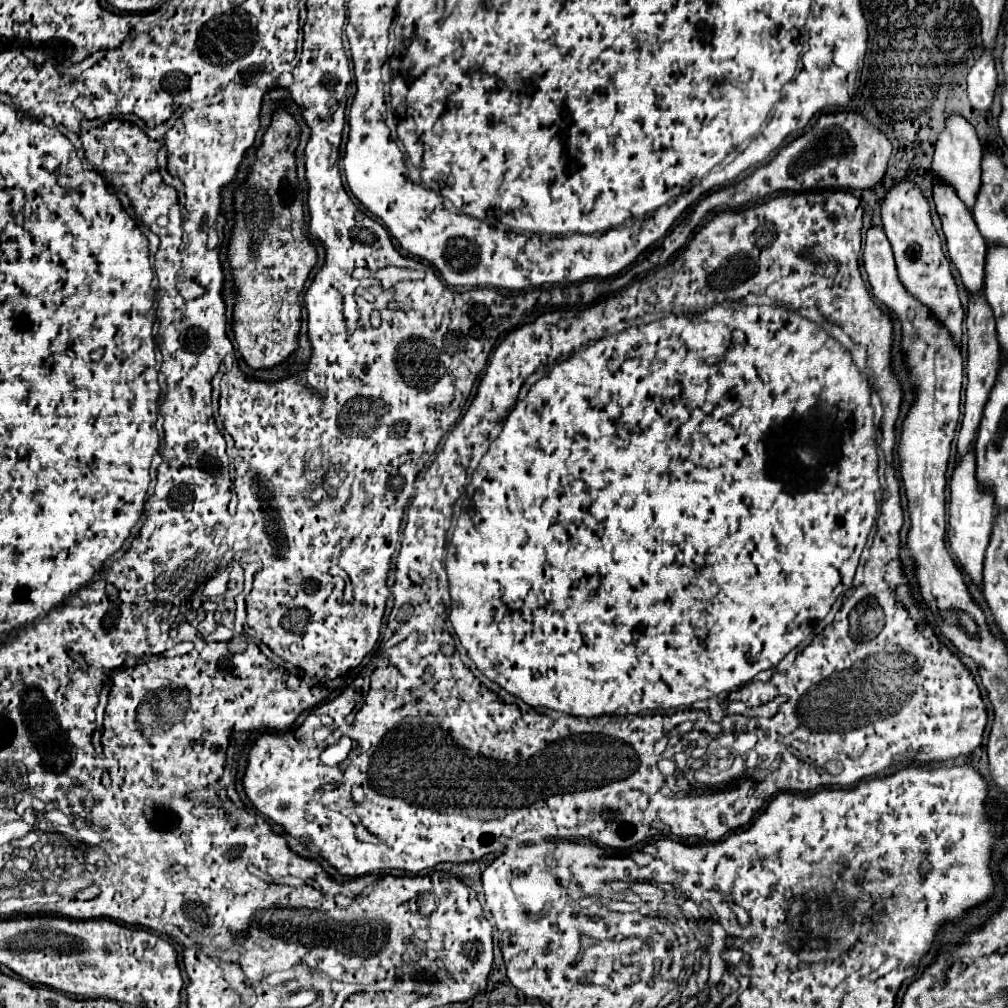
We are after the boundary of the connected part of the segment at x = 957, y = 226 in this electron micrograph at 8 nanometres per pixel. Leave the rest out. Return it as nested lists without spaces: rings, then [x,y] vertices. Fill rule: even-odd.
[[[933,180],[933,200],[935,200],[935,208],[937,214],[943,222],[943,234],[947,240],[947,250],[949,250],[949,258],[951,262],[957,266],[961,280],[967,288],[967,292],[975,294],[983,290],[983,276],[985,276],[985,240],[981,240],[981,232],[977,232],[977,224],[973,224],[973,216],[969,212],[969,208],[965,208],[965,204],[961,204],[959,196],[953,192],[953,188],[937,184],[937,180]]]

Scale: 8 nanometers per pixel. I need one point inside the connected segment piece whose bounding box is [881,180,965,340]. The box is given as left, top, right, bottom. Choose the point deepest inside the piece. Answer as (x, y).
(924, 270)

